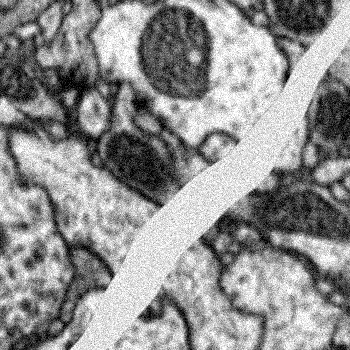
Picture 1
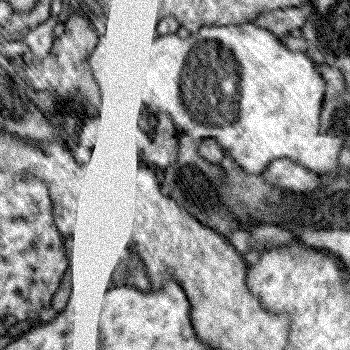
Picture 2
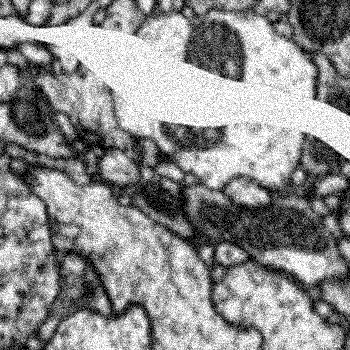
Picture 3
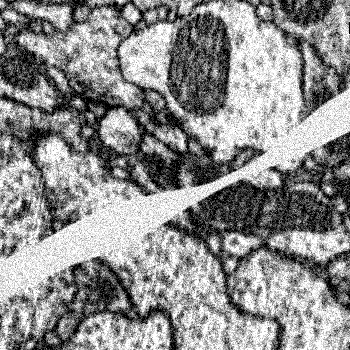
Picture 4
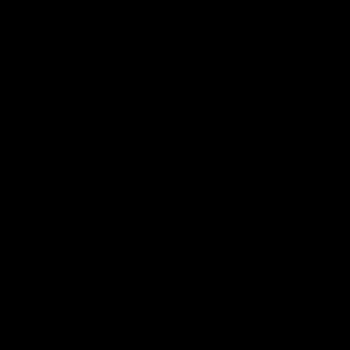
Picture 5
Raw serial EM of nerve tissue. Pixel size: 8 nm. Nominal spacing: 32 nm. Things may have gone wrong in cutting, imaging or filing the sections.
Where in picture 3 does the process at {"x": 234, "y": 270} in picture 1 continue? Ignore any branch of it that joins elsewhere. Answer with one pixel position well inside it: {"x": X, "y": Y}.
{"x": 298, "y": 343}

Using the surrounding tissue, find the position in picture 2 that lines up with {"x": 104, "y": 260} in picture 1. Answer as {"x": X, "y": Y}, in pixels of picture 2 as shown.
{"x": 142, "y": 260}

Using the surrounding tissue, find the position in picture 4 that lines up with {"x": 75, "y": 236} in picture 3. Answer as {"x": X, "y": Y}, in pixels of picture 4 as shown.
{"x": 71, "y": 210}

